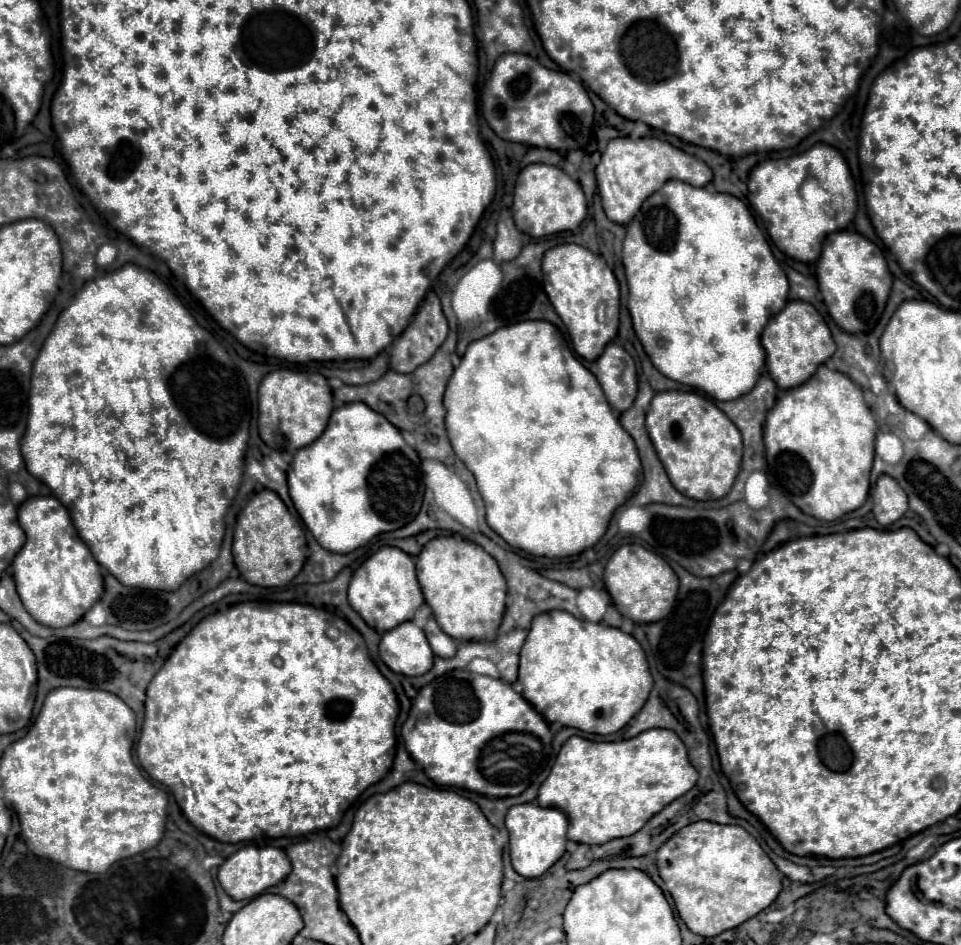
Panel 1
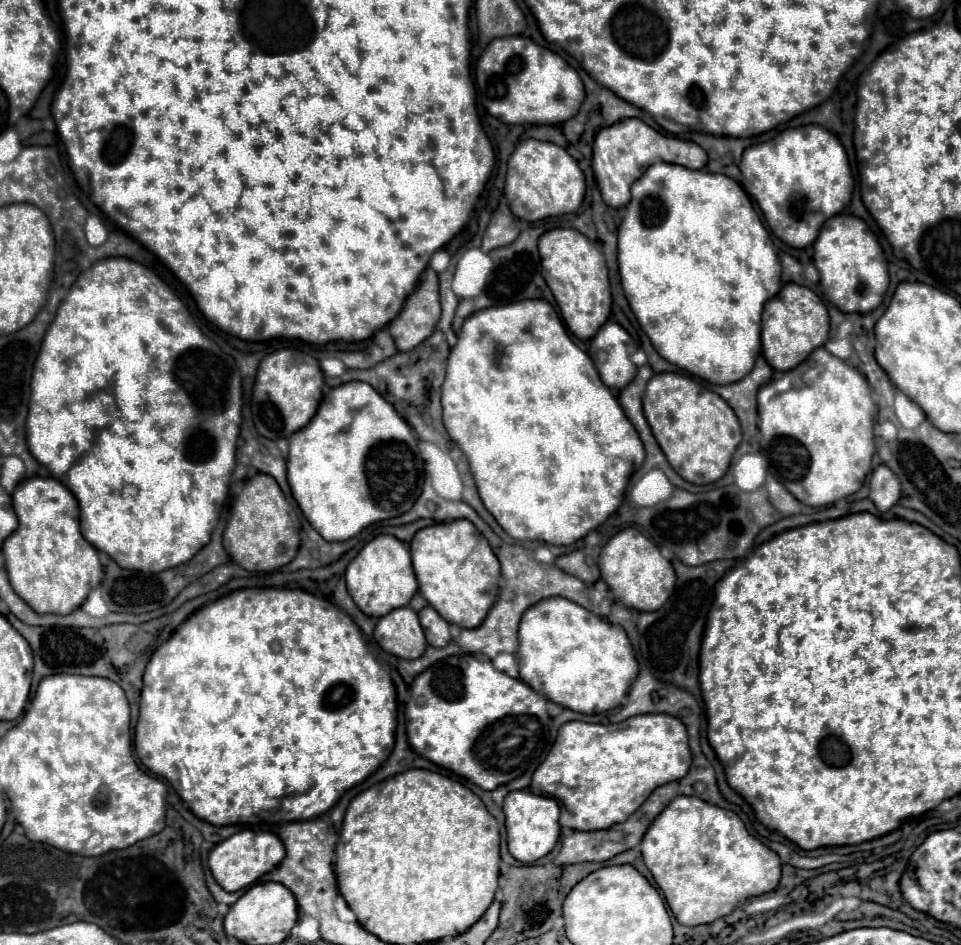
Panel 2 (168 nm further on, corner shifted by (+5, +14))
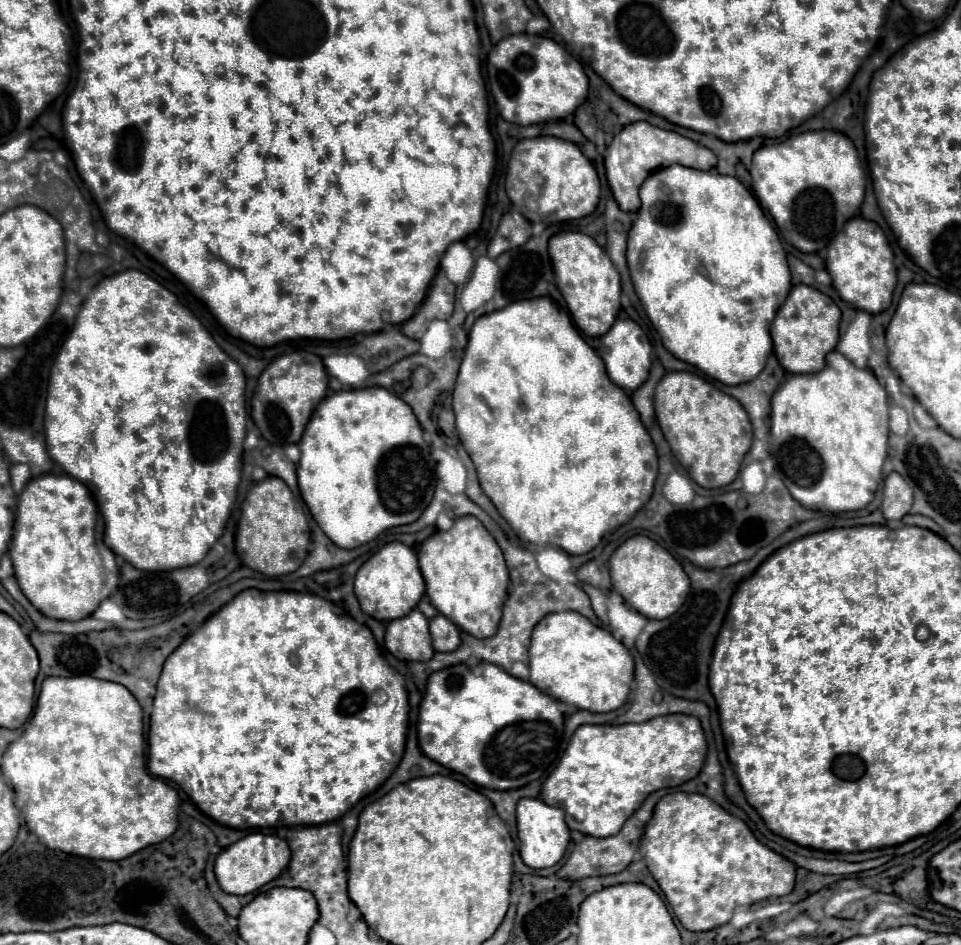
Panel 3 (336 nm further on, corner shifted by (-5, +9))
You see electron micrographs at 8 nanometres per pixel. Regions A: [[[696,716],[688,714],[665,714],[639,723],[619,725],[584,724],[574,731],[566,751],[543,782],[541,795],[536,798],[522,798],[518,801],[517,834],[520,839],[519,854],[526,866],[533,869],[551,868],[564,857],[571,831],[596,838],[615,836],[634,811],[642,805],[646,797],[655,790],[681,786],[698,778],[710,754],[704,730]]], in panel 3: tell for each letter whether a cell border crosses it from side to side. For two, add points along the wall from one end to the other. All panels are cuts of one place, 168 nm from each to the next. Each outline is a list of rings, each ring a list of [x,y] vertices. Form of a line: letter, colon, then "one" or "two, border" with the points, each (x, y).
A: two, border (540, 796), (543, 801), (550, 805), (557, 805), (563, 811), (564, 821), (571, 830)

